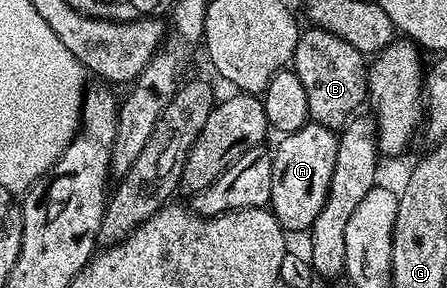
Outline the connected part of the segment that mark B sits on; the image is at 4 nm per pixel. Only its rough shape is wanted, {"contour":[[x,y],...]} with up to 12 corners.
{"contour":[[303,29],[292,69],[311,122],[341,132],[367,101],[368,58]]}

